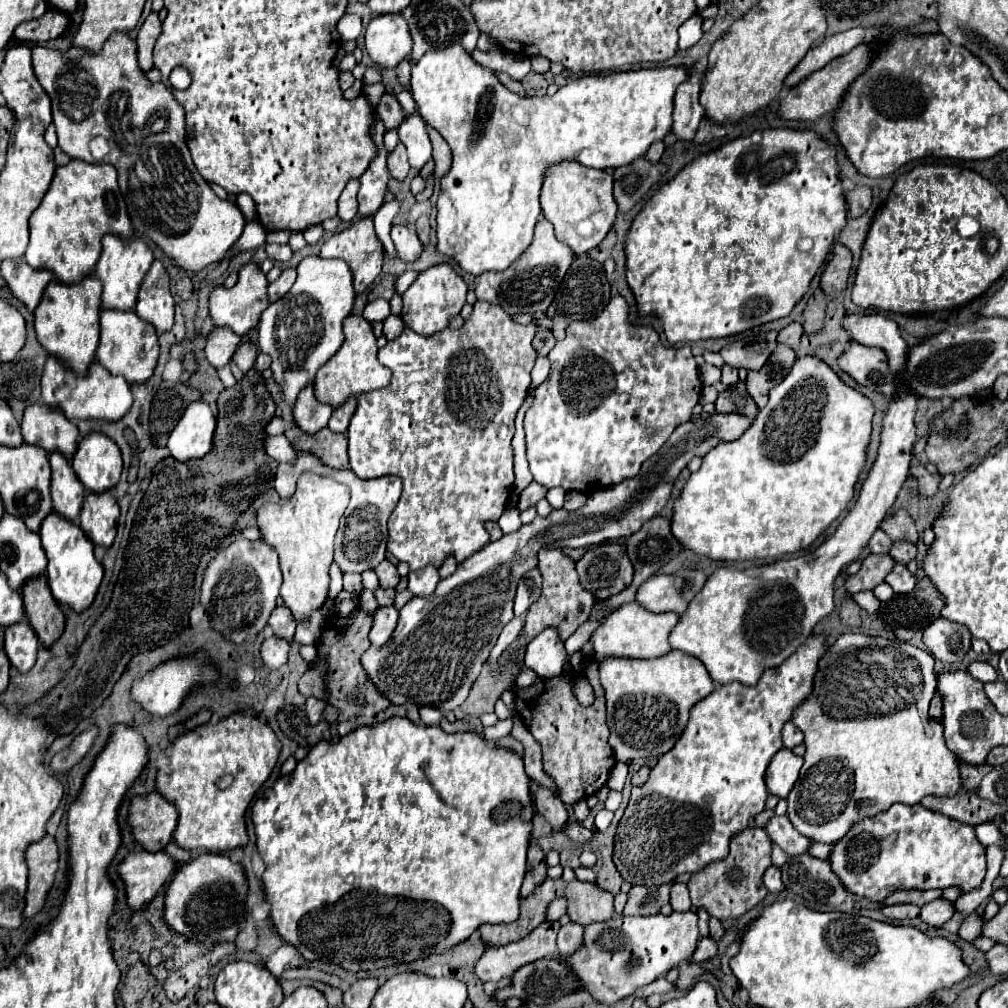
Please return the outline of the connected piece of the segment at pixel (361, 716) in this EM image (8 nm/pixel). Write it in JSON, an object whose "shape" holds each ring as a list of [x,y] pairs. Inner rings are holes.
{"shape":[[[357,606],[349,616],[341,616],[337,612],[329,614],[325,628],[321,632],[321,638],[317,642],[317,658],[299,680],[299,692],[303,696],[327,698],[327,702],[339,710],[339,724],[337,724],[339,736],[345,736],[359,726],[373,724],[375,714],[385,710],[391,704],[373,686],[371,678],[367,676],[365,668],[361,666],[361,656],[371,646],[371,642],[367,638],[369,630],[371,630],[371,620],[373,620],[373,614],[371,612],[367,614],[361,606]],[[321,660],[327,660],[325,670],[319,666]]]}

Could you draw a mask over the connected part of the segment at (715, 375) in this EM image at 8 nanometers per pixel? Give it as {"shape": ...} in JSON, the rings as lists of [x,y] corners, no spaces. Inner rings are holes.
{"shape":[[[703,364],[703,366],[699,368],[699,372],[701,372],[703,384],[715,384],[715,382],[719,382],[719,378],[721,378],[721,370],[719,370],[717,366],[711,366],[711,364]]]}

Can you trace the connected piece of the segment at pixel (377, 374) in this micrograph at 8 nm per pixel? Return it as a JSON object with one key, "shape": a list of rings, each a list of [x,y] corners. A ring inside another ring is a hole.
{"shape":[[[347,316],[343,320],[343,332],[345,332],[343,346],[329,362],[325,362],[317,370],[313,380],[315,398],[323,404],[331,404],[333,408],[341,406],[351,396],[385,388],[391,378],[391,372],[385,366],[381,366],[377,360],[377,344],[375,344],[377,338],[371,330],[371,324],[363,316]]]}

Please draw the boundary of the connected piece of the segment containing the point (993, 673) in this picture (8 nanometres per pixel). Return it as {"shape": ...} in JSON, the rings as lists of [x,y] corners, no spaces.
{"shape":[[[973,662],[971,666],[968,667],[970,674],[973,674],[977,680],[981,682],[995,682],[999,678],[997,670],[989,664],[989,662]]]}

